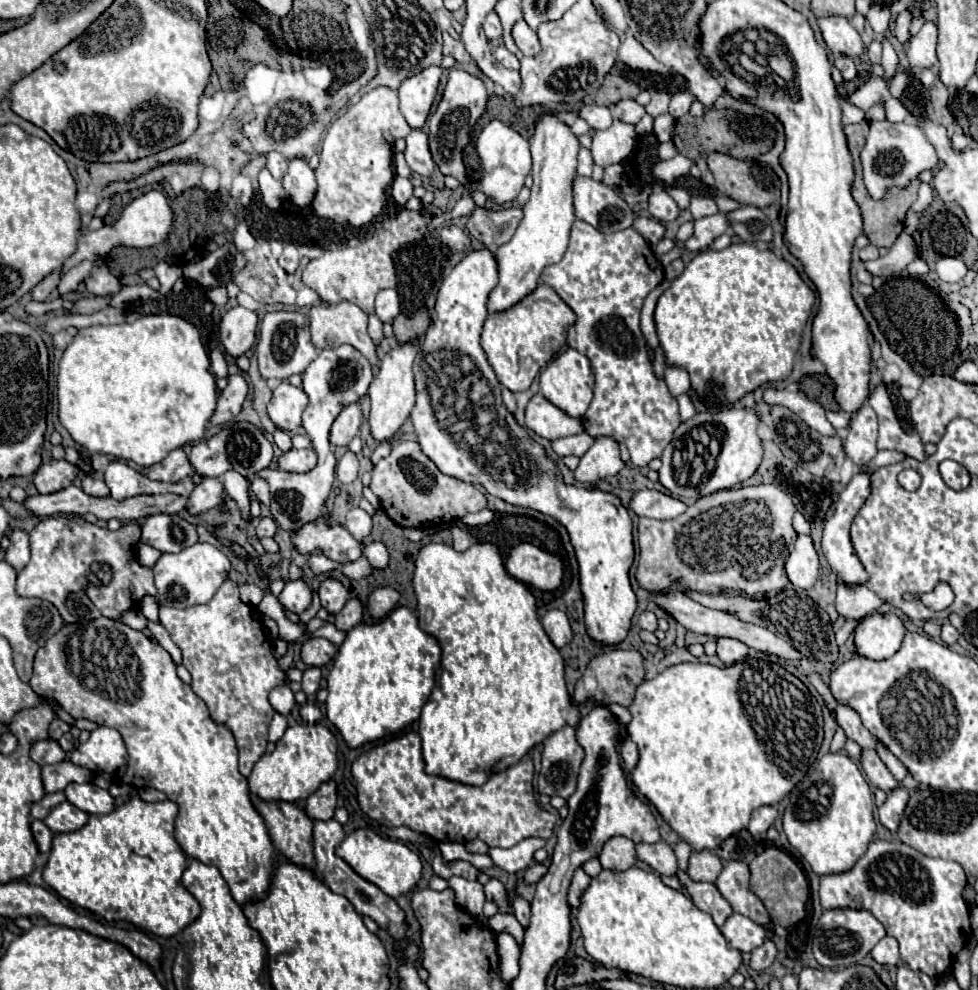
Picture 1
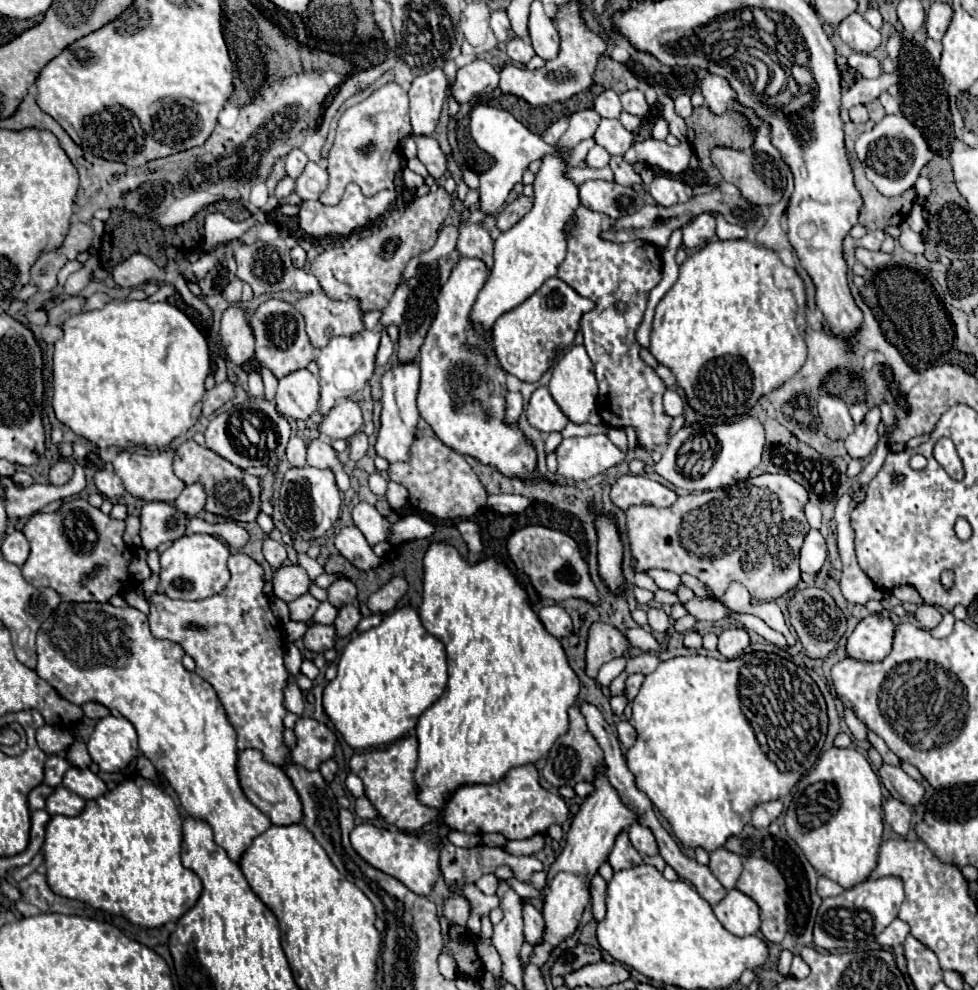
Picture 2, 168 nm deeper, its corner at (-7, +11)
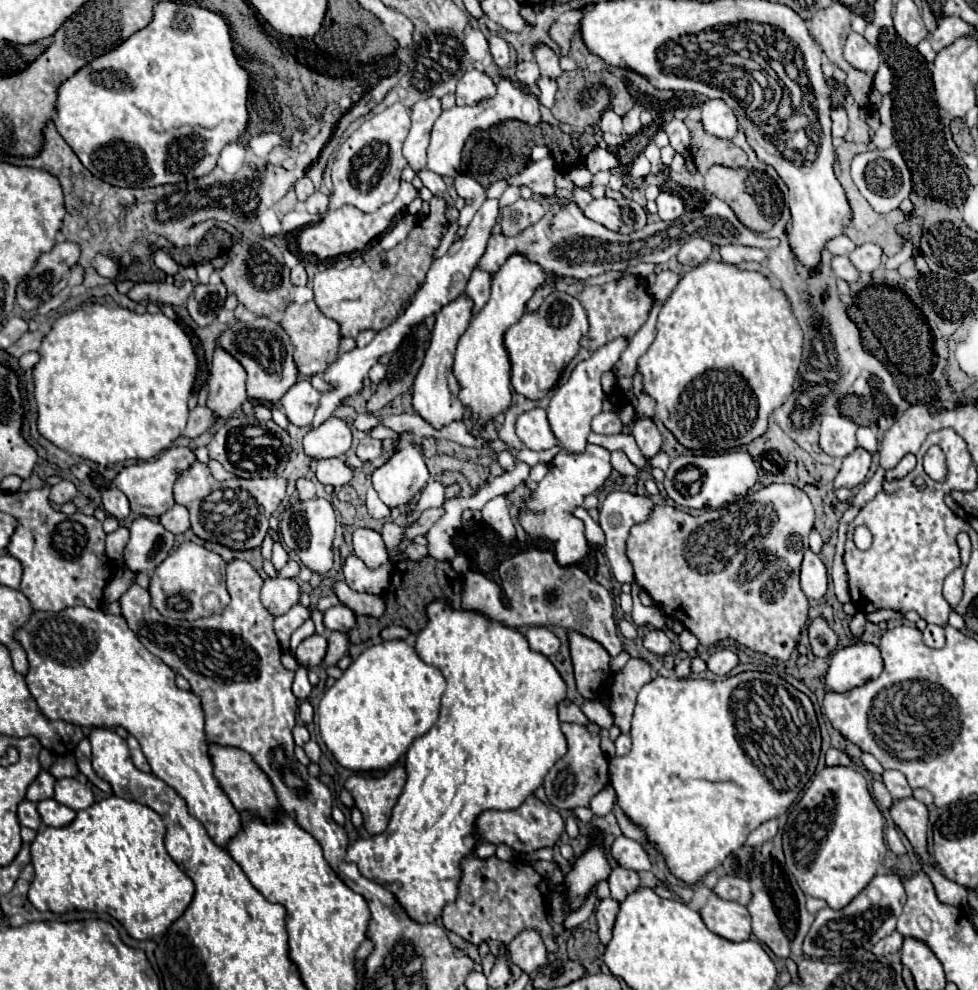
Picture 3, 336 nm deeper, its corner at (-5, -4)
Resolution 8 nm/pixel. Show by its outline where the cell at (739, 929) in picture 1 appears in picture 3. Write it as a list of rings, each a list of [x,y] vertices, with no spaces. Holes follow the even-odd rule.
[[[710,894],[708,902],[700,910],[700,916],[710,932],[730,940],[730,942],[744,942],[752,934],[750,926],[750,912],[746,906],[720,900],[718,896]]]

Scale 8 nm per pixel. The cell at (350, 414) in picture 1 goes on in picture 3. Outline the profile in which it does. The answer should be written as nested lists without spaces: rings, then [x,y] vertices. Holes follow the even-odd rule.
[[[336,416],[328,418],[322,426],[312,428],[304,436],[304,452],[314,460],[342,456],[348,452],[350,444],[352,444],[350,426]]]

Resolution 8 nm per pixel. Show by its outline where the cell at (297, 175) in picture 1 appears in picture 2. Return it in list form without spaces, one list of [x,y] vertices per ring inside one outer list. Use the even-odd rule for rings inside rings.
[[[308,163],[304,173],[296,179],[296,193],[300,199],[318,199],[320,193],[328,187],[328,173],[318,163]]]

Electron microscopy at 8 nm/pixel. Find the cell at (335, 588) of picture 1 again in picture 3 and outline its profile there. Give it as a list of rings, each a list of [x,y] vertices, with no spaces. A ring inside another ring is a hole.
[[[336,604],[332,608],[328,608],[324,612],[324,626],[328,630],[342,630],[342,632],[348,632],[356,622],[356,616],[354,612],[344,606],[344,604]]]

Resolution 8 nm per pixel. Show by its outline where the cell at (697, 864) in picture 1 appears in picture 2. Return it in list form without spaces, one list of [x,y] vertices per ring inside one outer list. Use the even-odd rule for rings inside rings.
[[[720,847],[720,849],[710,853],[710,865],[708,867],[716,875],[716,879],[724,885],[724,889],[732,889],[742,873],[742,857]]]

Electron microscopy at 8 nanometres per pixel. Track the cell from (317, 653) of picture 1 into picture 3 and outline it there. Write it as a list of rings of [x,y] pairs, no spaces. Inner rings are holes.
[[[310,636],[306,638],[304,642],[300,642],[300,646],[296,648],[296,656],[298,656],[298,662],[306,668],[316,668],[324,662],[324,656],[326,656],[326,648],[328,648],[328,640],[326,636]]]

